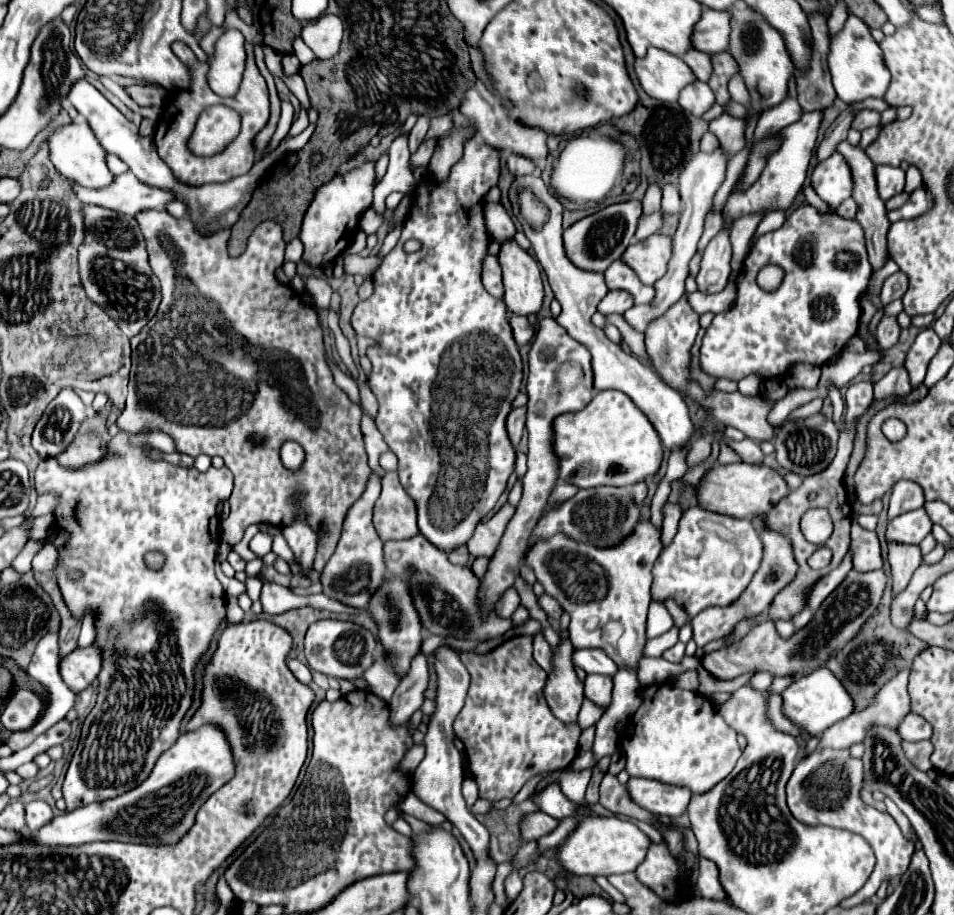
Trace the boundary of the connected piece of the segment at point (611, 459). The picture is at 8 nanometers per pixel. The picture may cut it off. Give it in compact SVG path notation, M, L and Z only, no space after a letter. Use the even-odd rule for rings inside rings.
M606 390L598 392L590 404L572 414L562 414L554 420L554 450L560 458L560 480L576 484L580 488L596 488L596 486L632 486L648 476L654 476L660 470L664 448L660 444L660 436L644 416L640 408L622 392Z

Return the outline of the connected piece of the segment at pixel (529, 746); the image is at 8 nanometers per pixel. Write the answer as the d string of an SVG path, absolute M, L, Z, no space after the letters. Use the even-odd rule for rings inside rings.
M514 636L502 642L488 654L468 654L462 652L462 662L470 670L472 682L466 696L466 704L454 722L456 736L464 742L470 772L478 784L480 798L496 802L502 798L512 798L526 784L528 778L546 770L562 770L572 764L578 754L580 726L578 722L560 722L546 706L542 696L542 686L546 672L532 658L532 636Z

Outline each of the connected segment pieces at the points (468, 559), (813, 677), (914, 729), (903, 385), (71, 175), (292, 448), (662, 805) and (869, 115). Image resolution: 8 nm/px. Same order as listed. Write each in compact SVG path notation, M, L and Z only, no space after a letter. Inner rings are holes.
M466 545L461 546L454 552L448 555L448 560L453 564L460 564L463 566L471 567L475 557L468 553L468 548Z
M820 666L812 674L794 680L782 692L782 698L784 698L784 714L790 720L794 720L798 726L804 726L804 730L810 736L822 734L828 726L832 726L834 722L838 722L854 712L852 696L848 694L848 690L844 690L844 684L826 666Z
M908 714L904 718L904 722L900 724L900 728L898 728L898 734L902 736L902 740L908 740L908 742L910 740L912 742L916 742L916 740L930 740L932 726L922 716Z
M904 366L892 368L880 382L874 384L874 398L888 398L888 396L904 396L912 390L908 370Z
M66 124L62 128L58 128L50 138L50 160L56 166L56 170L66 176L68 180L84 186L84 188L104 188L112 184L114 174L108 170L106 164L106 152L100 146L100 142L96 140L94 132L90 130L90 126L84 124Z
M286 442L282 446L282 464L288 470L300 470L300 466L304 464L304 450L300 444L296 442Z
M630 778L626 788L638 806L650 810L652 814L664 814L670 818L686 812L692 796L688 790L684 790L684 786L668 786L664 782L652 782L644 778Z
M856 110L854 112L854 120L852 120L852 128L862 132L870 126L878 126L880 124L880 112L876 110Z

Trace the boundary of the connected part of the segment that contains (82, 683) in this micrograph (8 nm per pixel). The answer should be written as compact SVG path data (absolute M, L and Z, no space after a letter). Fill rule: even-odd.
M90 644L86 648L76 648L72 654L62 658L60 674L64 682L78 694L98 678L100 664L102 664L102 650Z

